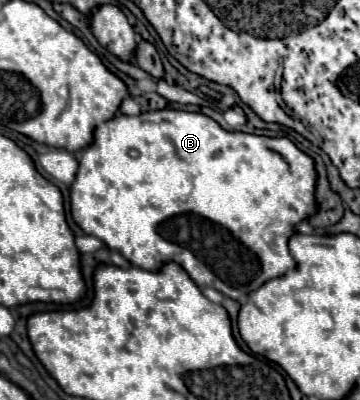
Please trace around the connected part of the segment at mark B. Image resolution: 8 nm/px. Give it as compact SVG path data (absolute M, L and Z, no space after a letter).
M157 110L157 112L143 112L139 116L125 116L117 114L113 120L101 124L95 130L95 140L83 150L83 156L79 160L79 172L71 186L71 216L73 220L91 236L97 236L107 244L109 250L121 252L133 266L145 268L145 270L159 270L167 262L181 264L187 274L193 278L193 282L199 288L211 286L219 290L221 294L245 302L247 294L255 292L265 282L279 278L295 268L295 260L289 252L289 238L295 234L295 226L307 218L311 218L317 212L317 198L315 198L315 186L317 186L317 170L315 160L287 140L287 138L269 138L269 136L257 136L257 134L245 134L245 132L227 132L223 130L213 118L205 114L195 112L181 112L181 110Z

